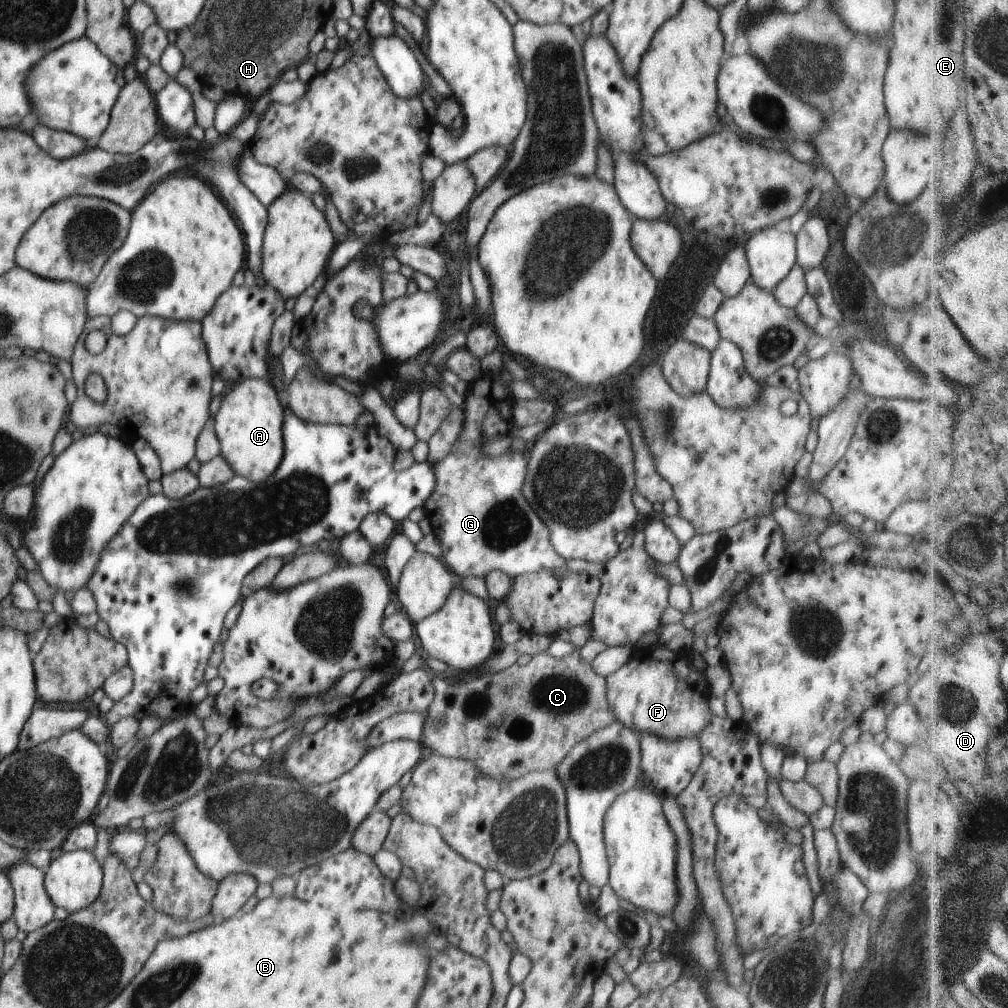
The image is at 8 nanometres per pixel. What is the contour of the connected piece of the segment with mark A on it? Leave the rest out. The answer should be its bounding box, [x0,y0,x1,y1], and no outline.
[213,378,284,482]

